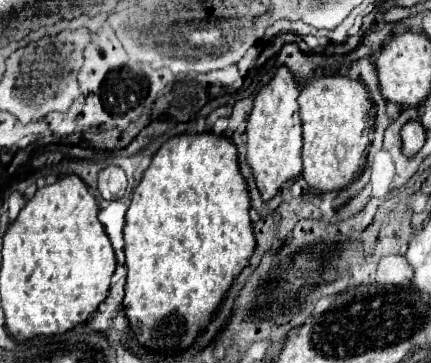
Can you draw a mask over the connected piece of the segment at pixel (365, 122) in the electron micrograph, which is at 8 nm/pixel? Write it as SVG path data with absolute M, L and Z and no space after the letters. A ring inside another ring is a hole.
M322 76L300 90L298 104L304 130L302 178L318 194L346 188L362 172L366 162L366 148L372 130L372 102L368 90L358 80L346 76Z

